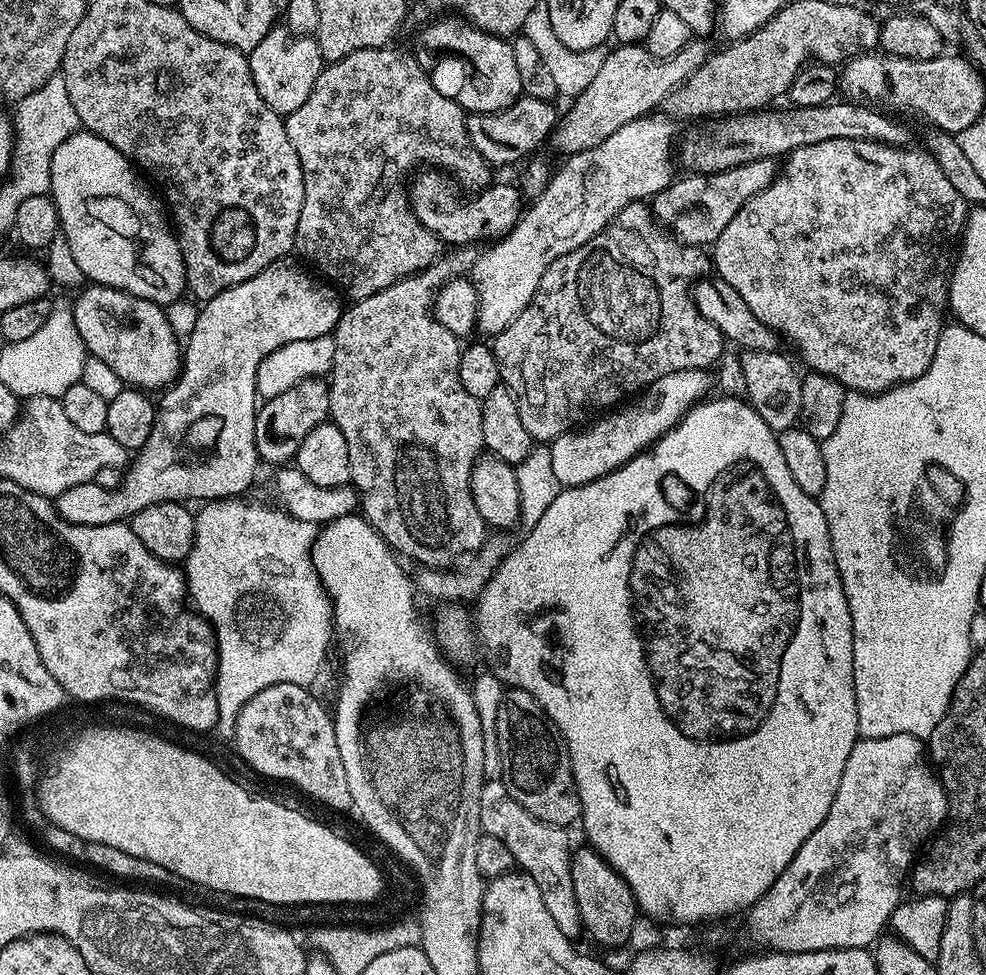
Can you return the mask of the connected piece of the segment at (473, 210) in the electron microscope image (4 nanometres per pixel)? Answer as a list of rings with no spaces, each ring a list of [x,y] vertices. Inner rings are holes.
[[[420,170],[411,177],[407,185],[408,203],[421,226],[430,230],[438,241],[445,240],[448,246],[476,246],[479,240],[495,242],[508,235],[520,221],[522,193],[515,183],[499,184],[483,188],[481,192],[469,195],[468,200],[456,200],[452,193],[454,182],[449,175],[437,175],[432,170]],[[436,176],[440,176],[436,180]]]

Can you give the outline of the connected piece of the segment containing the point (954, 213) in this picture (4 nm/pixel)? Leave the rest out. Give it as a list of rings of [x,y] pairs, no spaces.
[[[834,138],[826,142],[818,142],[814,146],[806,146],[805,148],[799,148],[793,152],[789,152],[782,164],[782,174],[778,174],[773,178],[770,186],[766,186],[761,192],[754,194],[748,204],[742,206],[742,210],[738,210],[738,214],[734,214],[734,218],[730,218],[726,230],[722,230],[722,234],[718,234],[715,244],[711,245],[710,248],[710,260],[714,265],[714,272],[716,268],[715,275],[721,280],[730,282],[730,286],[734,286],[734,290],[738,290],[738,294],[742,294],[743,300],[746,301],[746,306],[750,306],[750,310],[754,312],[754,318],[758,318],[758,322],[766,322],[766,326],[770,326],[774,331],[779,332],[787,343],[789,340],[800,351],[800,356],[804,359],[804,364],[808,367],[808,370],[822,376],[829,376],[832,380],[837,380],[848,392],[875,394],[877,392],[886,392],[898,384],[905,384],[911,380],[917,380],[930,366],[930,362],[934,358],[934,350],[940,337],[940,331],[944,329],[946,323],[944,312],[946,316],[945,305],[948,303],[948,281],[950,279],[950,256],[948,260],[947,244],[951,240],[959,241],[961,239],[964,230],[964,221],[968,218],[970,208],[962,198],[962,194],[958,194],[958,190],[954,190],[954,186],[950,186],[950,178],[946,178],[946,174],[940,169],[935,158],[929,156],[927,151],[919,150],[920,152],[915,152],[914,149],[915,147],[912,146],[893,148],[890,144],[879,144],[873,140]]]

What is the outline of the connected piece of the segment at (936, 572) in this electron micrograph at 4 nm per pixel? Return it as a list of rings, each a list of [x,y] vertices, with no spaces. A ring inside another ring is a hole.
[[[927,460],[927,464],[936,464],[936,470],[952,476],[960,482],[962,492],[966,494],[956,512],[946,510],[938,498],[932,496],[932,482],[926,476],[916,476],[916,484],[912,484],[912,492],[902,501],[902,506],[897,506],[890,514],[892,527],[892,560],[896,560],[896,568],[900,572],[908,572],[912,580],[925,580],[927,584],[936,584],[944,581],[948,567],[952,564],[952,535],[956,533],[956,520],[964,516],[964,508],[968,508],[968,480],[964,476],[956,476],[948,464],[940,464],[940,460]]]

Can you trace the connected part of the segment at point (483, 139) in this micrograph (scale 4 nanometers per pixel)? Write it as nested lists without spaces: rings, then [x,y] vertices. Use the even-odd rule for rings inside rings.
[[[521,95],[519,100],[502,109],[501,112],[482,112],[468,116],[468,133],[478,146],[478,154],[486,158],[486,162],[493,166],[499,164],[516,164],[519,160],[527,161],[533,155],[532,151],[540,143],[551,137],[557,123],[558,111],[548,100],[540,96]]]

